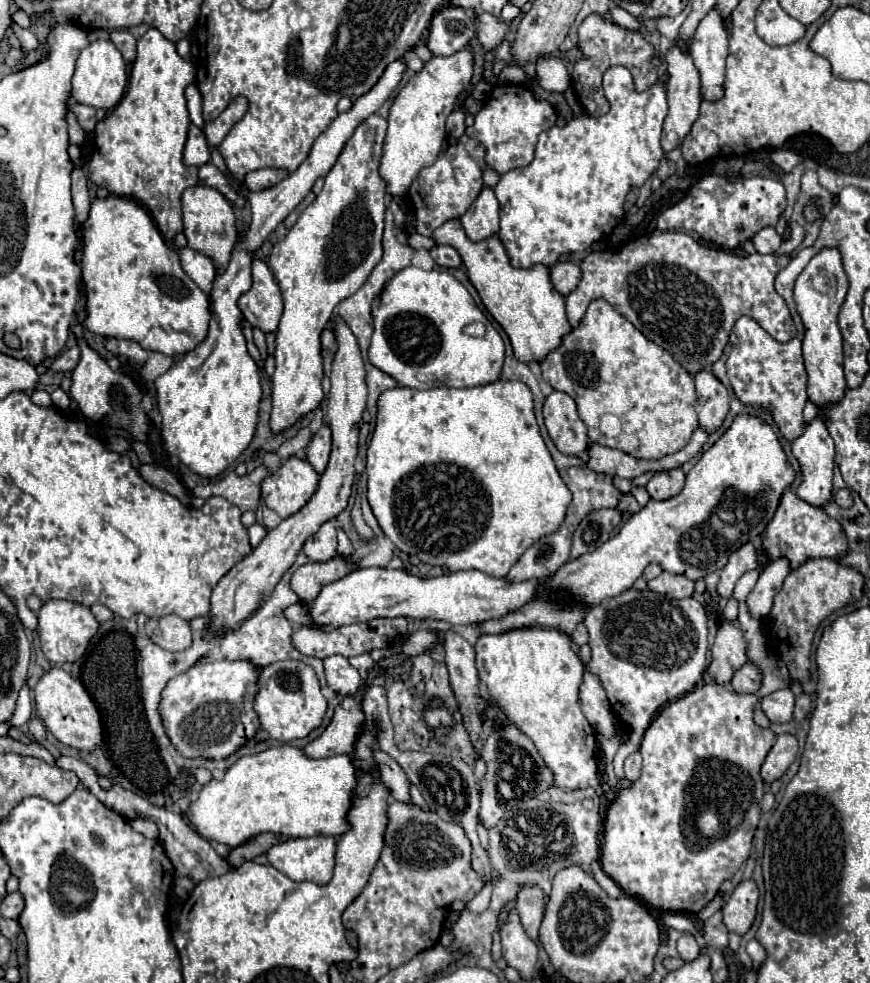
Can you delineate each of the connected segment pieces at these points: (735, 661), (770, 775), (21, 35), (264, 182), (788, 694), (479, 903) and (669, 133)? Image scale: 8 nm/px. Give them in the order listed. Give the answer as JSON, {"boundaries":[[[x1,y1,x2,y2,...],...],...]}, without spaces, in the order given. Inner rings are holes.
{"boundaries":[[[722,624,716,634,716,642,712,646,712,662,710,662,710,676,720,682,728,684,738,668,748,662,746,658,746,640,740,628]],[[780,734,776,738,776,744,772,746,772,750,768,752,764,764,762,764,762,778,764,782,774,782,776,778,780,778,788,766,796,760,798,754,798,742,796,736,792,734]],[[12,22,12,32,18,36,18,40,20,40,20,44,22,44,24,50,34,50,38,46,36,36,28,28,20,28,16,22]],[[254,170,254,172,248,172,248,176,244,178,244,184,248,186,248,190,264,190,272,184,278,184,282,178,286,176,284,170]],[[790,688,776,690,762,698,762,710,770,722,788,722,794,710,794,694]],[[496,880,485,884,484,888,482,888,482,890,466,904,466,907,470,912,481,913,489,907,492,888,494,888,494,884,496,884]],[[674,44,668,50,666,62,668,62,670,80,668,80,668,116,664,118,664,126,662,126,662,148,664,148,664,152,670,152,670,150,678,148,684,142,684,138,688,136,692,124,698,118,702,98,700,98,700,76,698,76,698,70,694,68,690,54,682,52]]]}

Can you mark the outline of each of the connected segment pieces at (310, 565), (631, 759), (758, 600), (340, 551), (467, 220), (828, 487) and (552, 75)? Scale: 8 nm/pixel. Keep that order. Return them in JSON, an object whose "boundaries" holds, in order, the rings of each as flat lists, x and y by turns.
{"boundaries":[[[332,558,328,562,306,562,292,574,290,588,298,594,302,604,312,604,316,596,320,594,320,588,324,584,330,584,334,580,340,580,344,574,352,572,356,564,348,564,344,558]],[[634,752,634,754,630,754,630,756,624,760,624,776,626,776,630,782,638,780,640,768,642,768,642,756,640,756,640,752]],[[784,556,772,560,762,570,754,590,750,592,750,596,746,600,748,608,750,608,750,614,754,618,766,618,768,616,768,612,772,610,772,598,782,588,782,582,788,576,788,572,790,572,790,562]],[[338,532,338,548,336,548,336,554,338,556,344,556,348,558,352,554,352,544,348,540,348,536,344,532]],[[486,168,484,170,484,190,480,192,478,200,470,206,470,210,460,218,460,224,464,226,464,232,472,242,480,242,498,232,500,206,492,192,498,180,500,180,500,174]],[[812,420,810,424,806,424,806,430,802,436,798,436,792,442,792,452,800,464,800,472,802,472,802,482,796,488,796,494,812,504,812,506,826,506,832,500,832,474,834,474,834,442,824,426,822,420]],[[538,60,536,72,544,90,564,92,570,86,570,74,562,60]]]}

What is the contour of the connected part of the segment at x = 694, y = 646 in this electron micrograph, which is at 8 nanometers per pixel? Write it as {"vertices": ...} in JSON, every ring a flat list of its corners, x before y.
{"vertices":[[630,588,620,596,602,600,598,606,594,606,586,614,584,624,590,632,588,644,592,648,592,660,586,664,586,670,598,674,600,682,604,684,608,692,608,700,614,714,630,726,630,738,628,738,628,744,622,744,620,756,616,756,618,762,622,762,626,754,630,754,632,748,626,748,626,746,630,746,632,742,640,744,644,730,648,728,650,720,654,718,656,710,662,704,690,692,704,678,706,648,708,648,706,622,708,622,706,610,696,598,690,596,682,600,676,600,676,598,666,600,648,588,646,590]]}

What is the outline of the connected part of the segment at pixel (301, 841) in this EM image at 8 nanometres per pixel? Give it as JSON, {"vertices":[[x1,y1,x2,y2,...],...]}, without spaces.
{"vertices":[[322,834,310,838,290,838,274,844,266,856,276,870,296,882,312,880,316,884,328,884,334,868,336,838]]}

